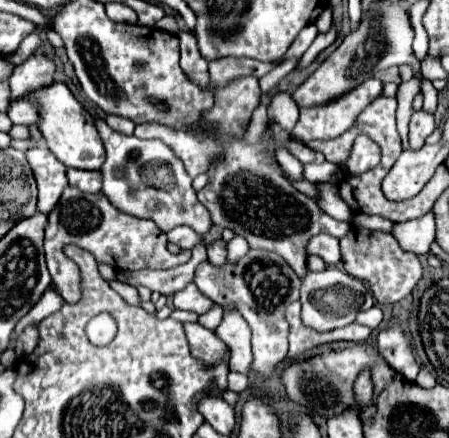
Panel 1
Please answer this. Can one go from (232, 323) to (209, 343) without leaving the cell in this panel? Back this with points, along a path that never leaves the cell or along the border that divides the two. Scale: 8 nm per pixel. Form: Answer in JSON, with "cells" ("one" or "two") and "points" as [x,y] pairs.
{"cells":"two","points":[[215,331],[218,334],[218,337],[221,337],[221,340],[225,342],[225,344],[229,347],[229,357],[227,358],[227,360]]}

